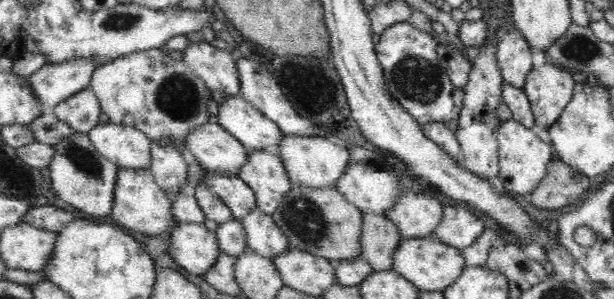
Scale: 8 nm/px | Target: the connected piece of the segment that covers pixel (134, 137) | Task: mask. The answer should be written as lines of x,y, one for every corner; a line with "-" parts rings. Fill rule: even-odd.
109,121
87,132
96,151
122,168
149,168
150,144
148,135
134,127

